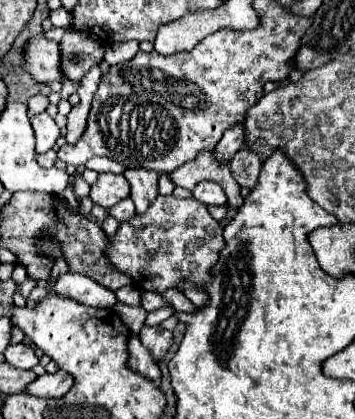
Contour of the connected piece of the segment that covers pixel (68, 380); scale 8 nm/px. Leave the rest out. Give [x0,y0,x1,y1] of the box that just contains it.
[24,370,74,398]

